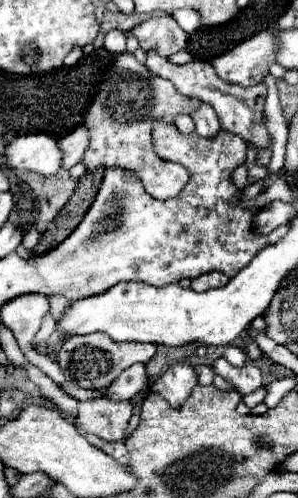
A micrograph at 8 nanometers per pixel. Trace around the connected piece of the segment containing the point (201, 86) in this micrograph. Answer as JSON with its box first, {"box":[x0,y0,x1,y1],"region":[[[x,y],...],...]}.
{"box":[146,49,272,151],"region":[[[154,49],[146,51],[146,67],[150,67],[150,71],[156,71],[156,75],[162,75],[164,79],[170,79],[178,87],[178,91],[184,91],[184,95],[196,95],[204,103],[212,105],[218,111],[222,129],[236,133],[246,143],[254,145],[256,151],[262,151],[272,145],[272,137],[266,129],[266,119],[264,119],[264,101],[266,101],[266,85],[264,83],[258,83],[252,87],[232,85],[232,83],[222,81],[214,73],[210,63],[206,63],[206,61],[196,59],[186,65],[174,65],[170,59],[158,55]]]}

